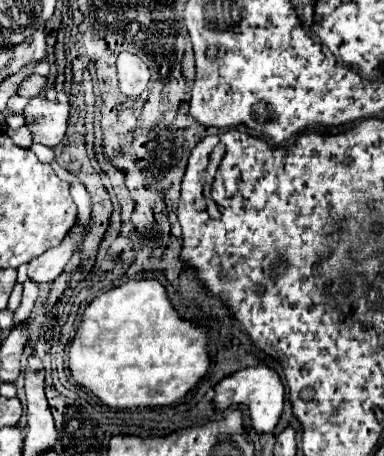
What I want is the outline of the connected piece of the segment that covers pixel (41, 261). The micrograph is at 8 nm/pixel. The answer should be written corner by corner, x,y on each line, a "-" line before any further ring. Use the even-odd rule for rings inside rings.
72,228
72,232
64,238
64,242
58,248
50,248
42,256
32,258
28,262
28,278
36,284
54,282
58,278
58,274
62,274
68,258
72,256
72,246
80,244
84,240
84,236
86,236
86,228
84,230

